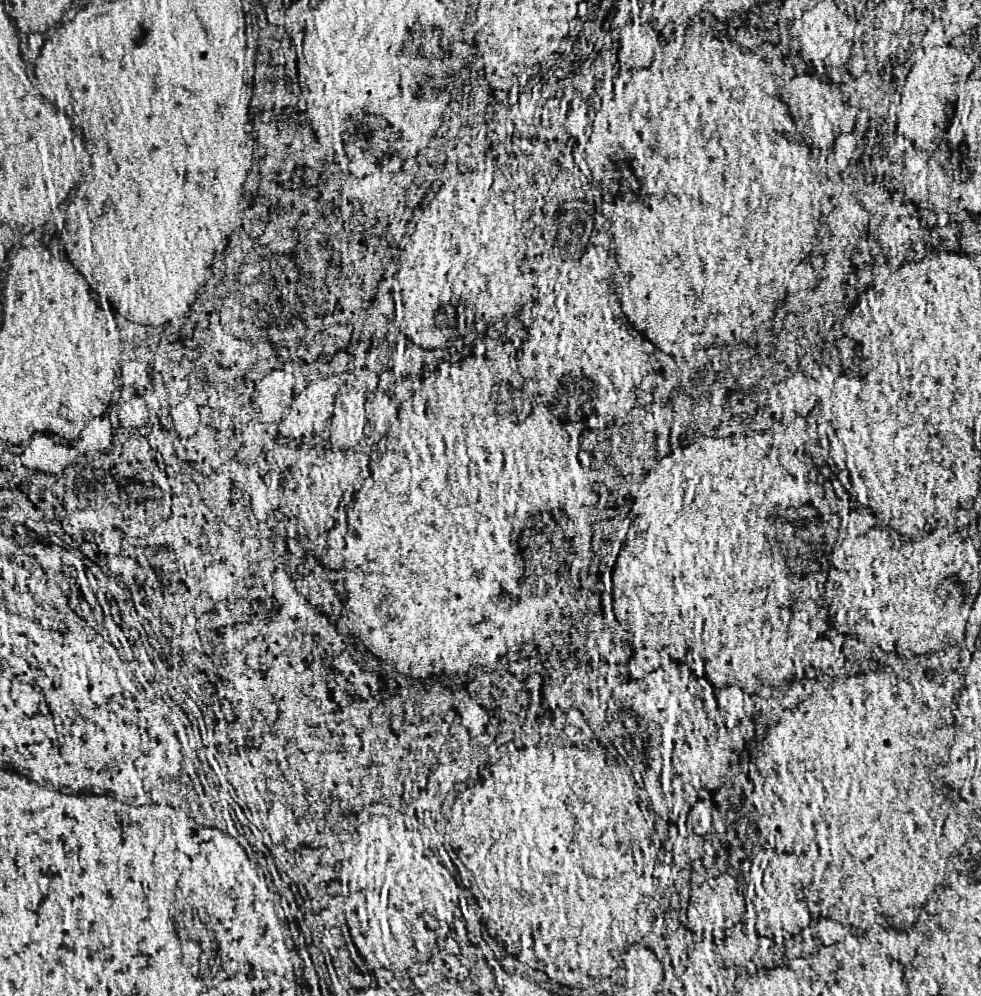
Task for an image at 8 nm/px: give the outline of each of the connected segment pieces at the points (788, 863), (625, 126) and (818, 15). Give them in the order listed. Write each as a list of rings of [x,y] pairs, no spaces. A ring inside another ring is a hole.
[[[759,847],[753,857],[743,883],[747,919],[753,929],[771,939],[773,943],[783,943],[799,933],[809,923],[809,909],[801,897],[797,859],[793,853],[777,853],[771,847]]]
[[[694,25],[679,26],[671,41],[657,49],[651,65],[619,69],[613,87],[597,113],[593,133],[585,149],[585,175],[609,221],[613,238],[615,295],[625,317],[647,341],[671,357],[691,357],[713,345],[733,345],[745,339],[755,325],[769,319],[789,293],[787,283],[795,265],[805,259],[816,240],[819,223],[816,163],[813,153],[789,105],[779,97],[771,71],[757,59],[743,53],[735,43],[721,41]]]
[[[819,1],[813,9],[805,11],[801,15],[801,19],[797,19],[793,25],[799,31],[801,55],[809,67],[819,69],[819,71],[827,71],[831,67],[839,67],[839,65],[847,63],[847,59],[851,55],[853,25],[847,21],[843,11],[833,1]]]

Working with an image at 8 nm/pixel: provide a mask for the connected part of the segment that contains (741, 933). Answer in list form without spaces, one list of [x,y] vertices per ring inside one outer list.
[[[737,923],[727,931],[725,945],[723,945],[723,957],[727,963],[735,967],[745,967],[753,953],[757,949],[757,933],[749,929],[745,923]]]

